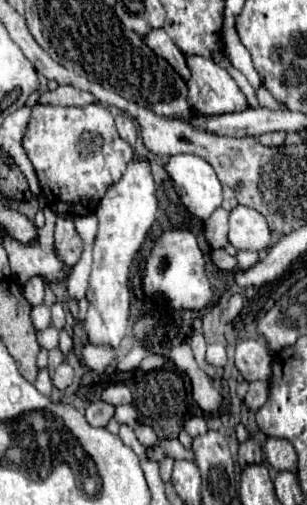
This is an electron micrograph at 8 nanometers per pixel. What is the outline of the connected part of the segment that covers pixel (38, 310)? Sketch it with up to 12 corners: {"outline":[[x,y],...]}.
{"outline":[[35,306],[31,320],[37,330],[51,326],[49,306]]}

